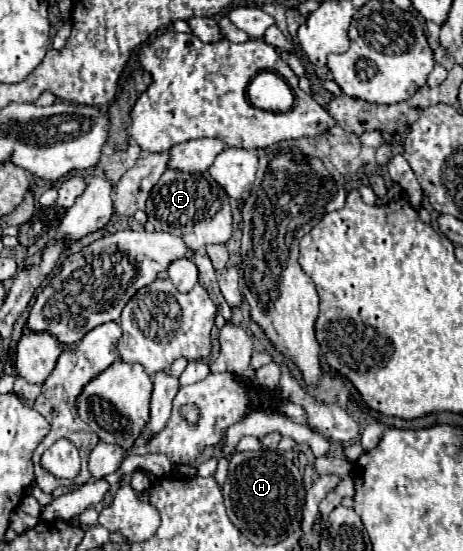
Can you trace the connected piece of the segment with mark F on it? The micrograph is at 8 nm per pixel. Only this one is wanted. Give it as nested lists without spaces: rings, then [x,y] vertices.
[[[168,168],[158,184],[152,188],[152,204],[156,220],[164,232],[180,236],[192,250],[200,250],[206,244],[224,244],[234,234],[234,216],[230,200],[224,188],[208,174],[184,174],[180,170]]]

